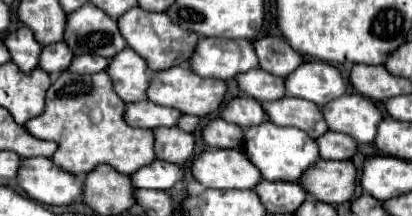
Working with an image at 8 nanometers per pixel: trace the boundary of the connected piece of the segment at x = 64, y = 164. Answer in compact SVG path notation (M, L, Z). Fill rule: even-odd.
M62 72L60 78L46 92L44 112L24 124L24 128L40 138L58 144L52 160L70 174L84 176L98 164L108 164L120 174L134 174L140 166L156 160L154 136L150 130L132 128L124 122L124 102L112 90L110 76L98 74L70 74Z

